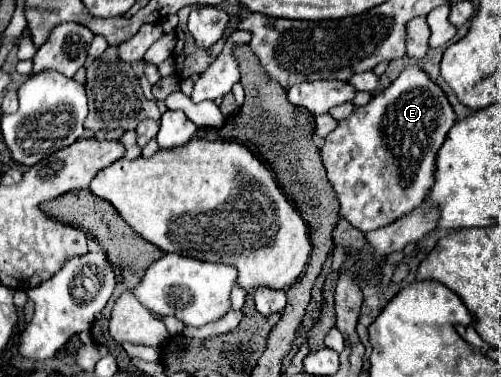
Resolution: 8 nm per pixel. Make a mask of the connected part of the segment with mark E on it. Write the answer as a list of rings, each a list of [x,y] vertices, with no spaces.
[[[416,66],[406,68],[382,94],[376,94],[366,106],[358,106],[350,118],[340,120],[336,130],[326,136],[326,144],[320,150],[328,178],[340,202],[340,214],[360,232],[370,232],[416,210],[434,184],[436,152],[454,122],[456,116],[444,92]]]

